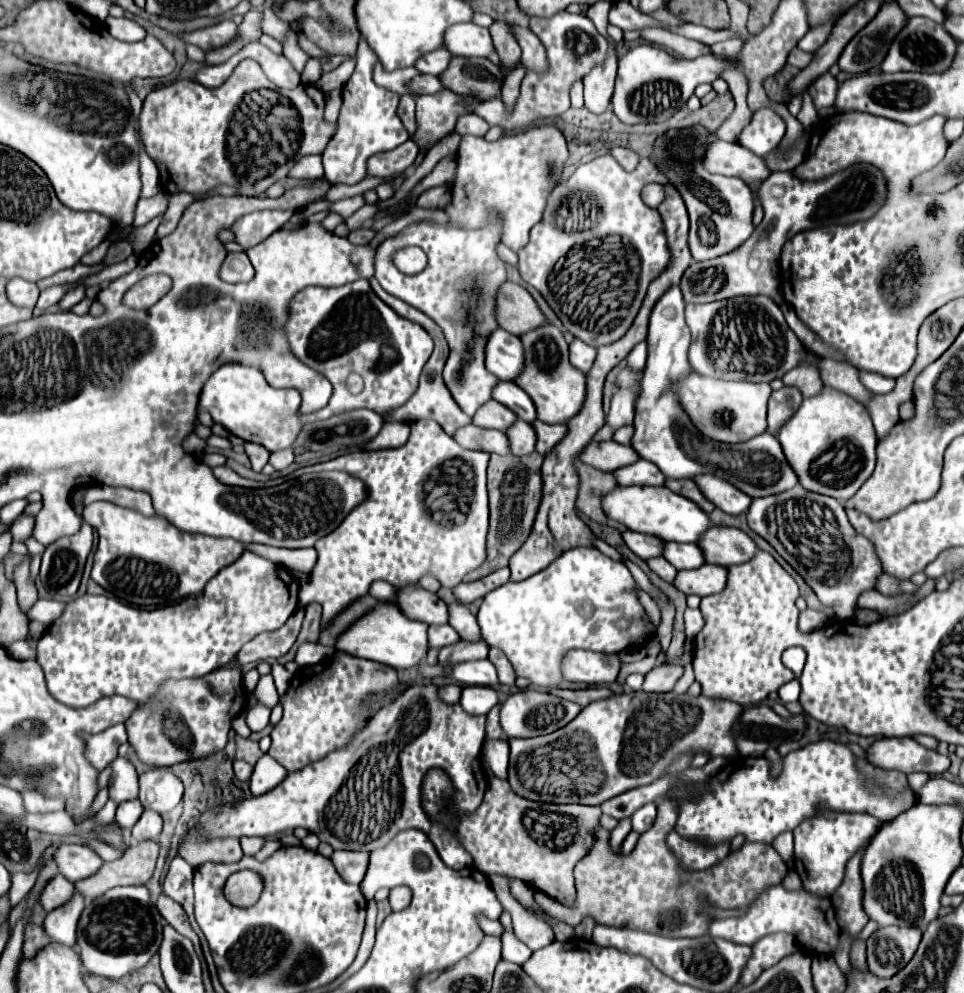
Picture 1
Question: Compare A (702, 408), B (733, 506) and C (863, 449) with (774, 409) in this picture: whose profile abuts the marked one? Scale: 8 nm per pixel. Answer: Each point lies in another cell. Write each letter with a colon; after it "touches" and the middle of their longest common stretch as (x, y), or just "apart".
A: touches (766, 410)
B: apart
C: touches (790, 416)

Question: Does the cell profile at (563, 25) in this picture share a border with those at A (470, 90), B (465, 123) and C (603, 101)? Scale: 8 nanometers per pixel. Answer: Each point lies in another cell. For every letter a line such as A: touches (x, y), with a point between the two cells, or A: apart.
A: touches (489, 99)
B: touches (481, 117)
C: touches (596, 64)

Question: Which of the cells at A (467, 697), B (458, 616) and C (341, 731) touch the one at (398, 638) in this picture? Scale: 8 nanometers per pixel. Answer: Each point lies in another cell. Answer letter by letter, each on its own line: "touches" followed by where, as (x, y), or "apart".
A: apart
B: apart
C: touches (367, 659)

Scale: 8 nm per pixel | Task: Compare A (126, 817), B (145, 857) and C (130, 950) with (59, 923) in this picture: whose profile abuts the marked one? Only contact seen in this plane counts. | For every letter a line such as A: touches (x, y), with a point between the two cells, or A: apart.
A: apart
B: touches (82, 895)
C: touches (77, 925)

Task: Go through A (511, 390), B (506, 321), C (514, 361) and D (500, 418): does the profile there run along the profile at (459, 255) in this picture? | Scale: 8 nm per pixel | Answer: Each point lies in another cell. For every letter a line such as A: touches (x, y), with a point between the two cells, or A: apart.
A: touches (493, 389)
B: touches (495, 303)
C: touches (484, 356)
D: touches (480, 406)

